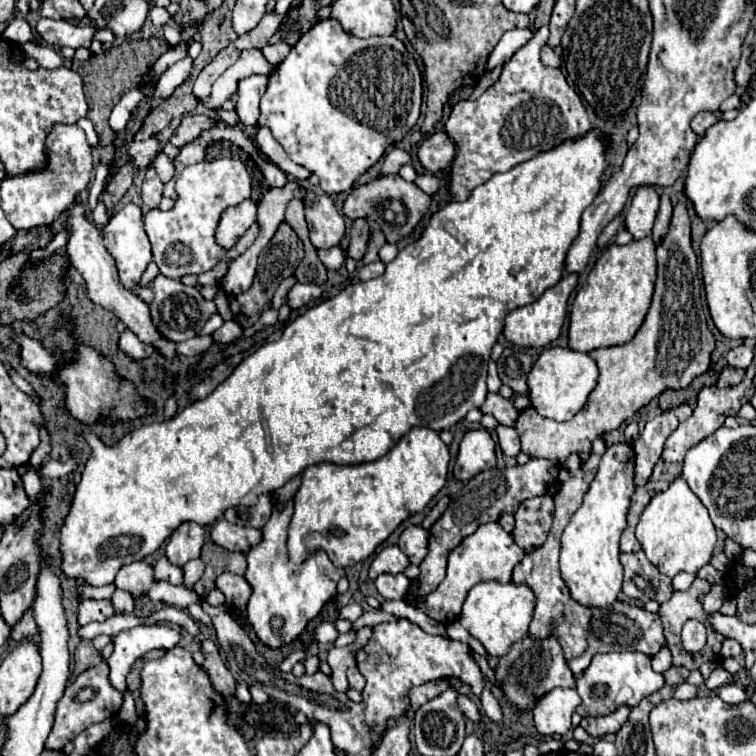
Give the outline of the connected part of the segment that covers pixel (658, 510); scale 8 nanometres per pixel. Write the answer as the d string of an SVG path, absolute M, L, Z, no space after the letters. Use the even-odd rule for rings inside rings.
M676 478L666 490L658 492L644 508L636 526L636 538L648 560L666 576L678 572L698 572L712 558L716 546L716 528L700 498L690 490L686 480Z

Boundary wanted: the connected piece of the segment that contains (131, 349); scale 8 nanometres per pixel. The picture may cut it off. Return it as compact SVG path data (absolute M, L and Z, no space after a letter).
M124 330L120 334L120 350L136 360L142 360L142 358L148 358L152 352L154 352L154 346L152 344L144 344L132 330Z

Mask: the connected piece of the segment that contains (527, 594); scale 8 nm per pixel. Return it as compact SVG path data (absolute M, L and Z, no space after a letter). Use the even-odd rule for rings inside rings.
M498 580L480 582L468 592L468 598L460 614L460 624L476 640L482 642L482 646L490 656L502 656L514 642L518 642L528 634L528 626L534 614L534 602L536 602L534 590L528 584L516 584L516 582L502 584Z

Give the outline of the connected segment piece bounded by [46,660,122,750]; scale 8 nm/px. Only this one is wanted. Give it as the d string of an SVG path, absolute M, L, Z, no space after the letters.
M102 660L98 666L82 672L72 684L66 686L66 692L58 700L58 706L56 706L56 718L54 718L52 732L46 740L46 748L48 750L62 750L64 744L72 742L88 726L116 716L120 706L122 706L122 694L110 684L108 664Z

